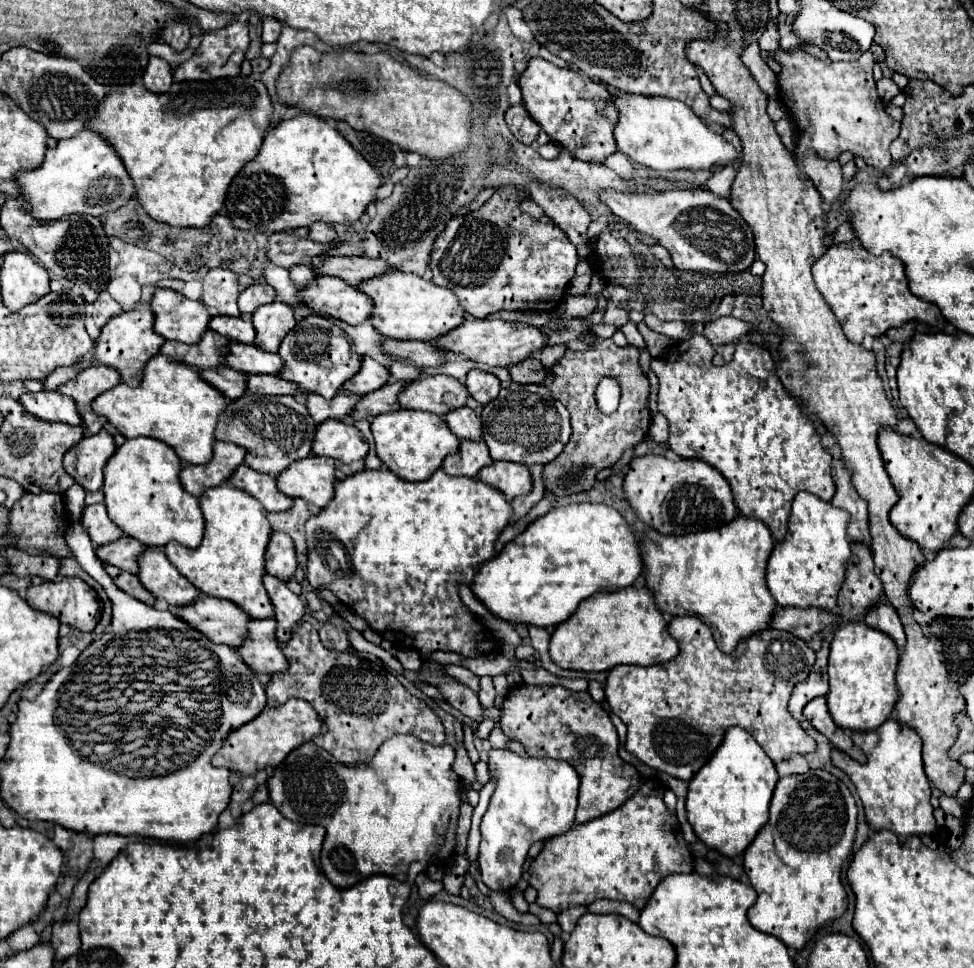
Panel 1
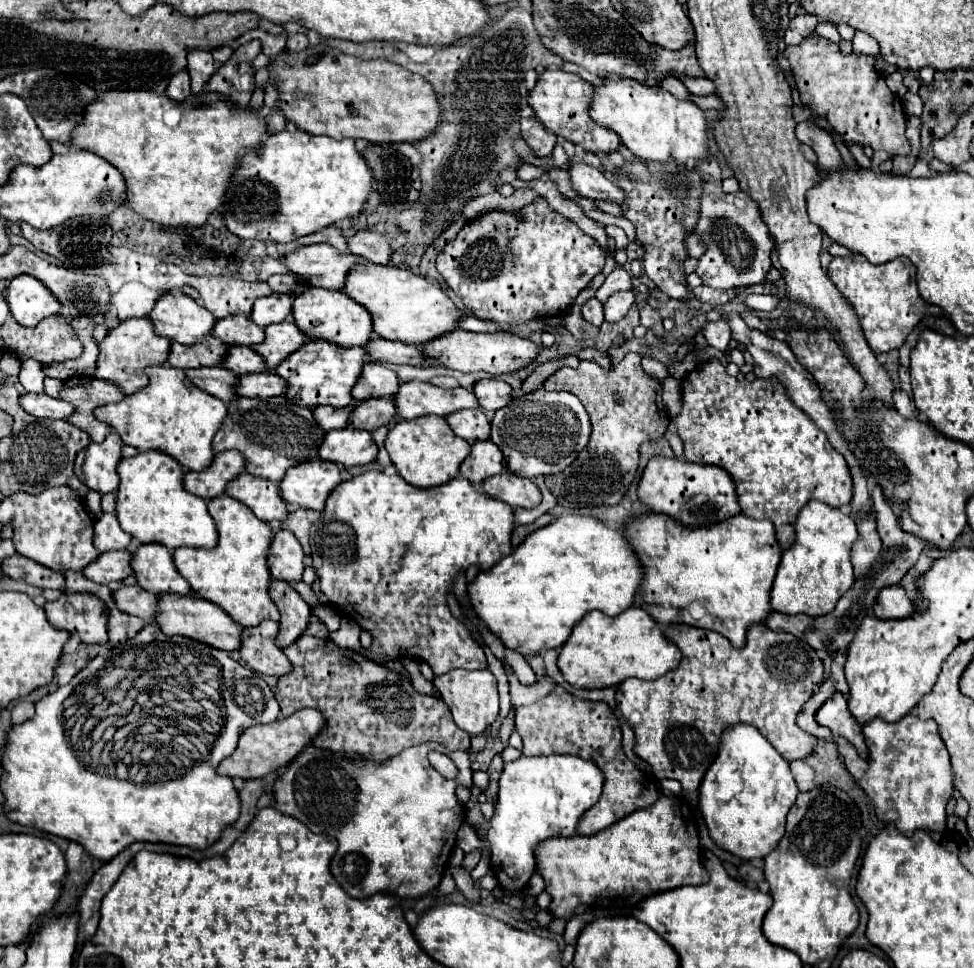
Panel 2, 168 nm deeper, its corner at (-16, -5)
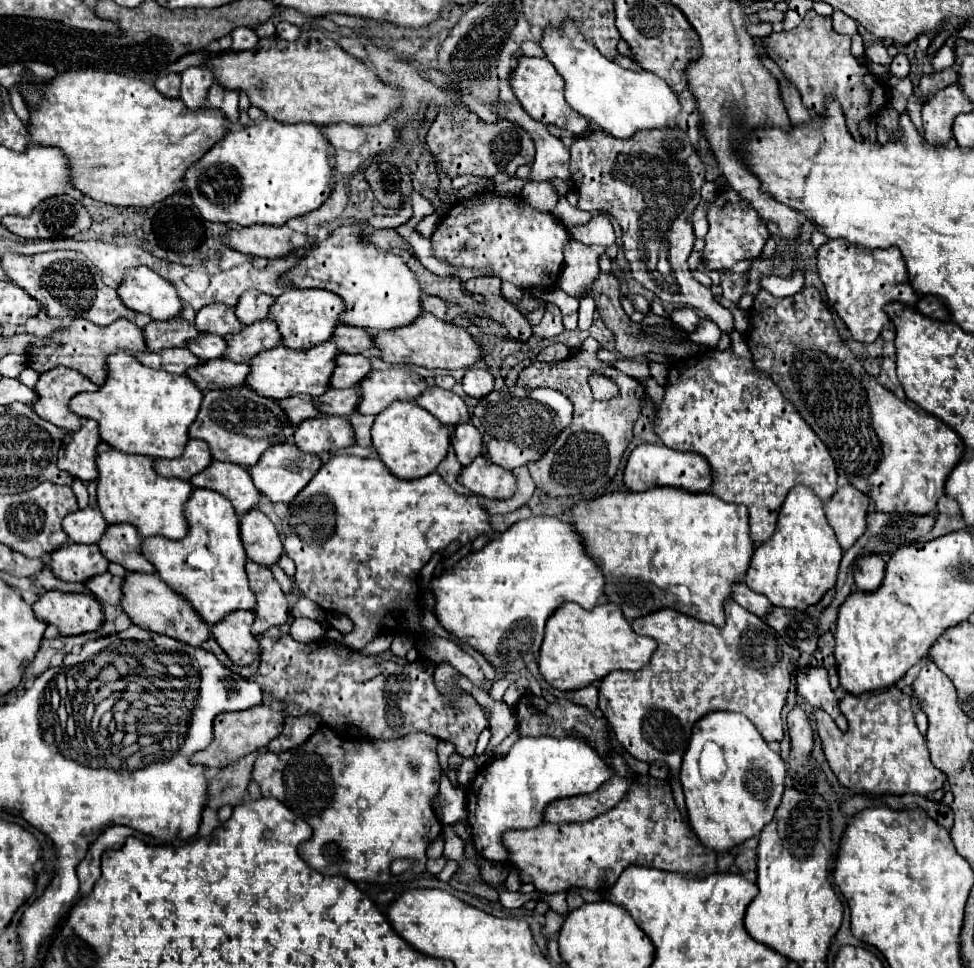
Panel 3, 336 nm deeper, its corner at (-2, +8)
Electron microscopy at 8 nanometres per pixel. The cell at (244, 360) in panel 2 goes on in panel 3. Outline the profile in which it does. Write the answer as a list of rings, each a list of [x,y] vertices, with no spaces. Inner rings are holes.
[[[198,334],[194,340],[190,340],[190,344],[186,344],[186,348],[200,360],[212,360],[224,354],[226,342],[216,334]]]

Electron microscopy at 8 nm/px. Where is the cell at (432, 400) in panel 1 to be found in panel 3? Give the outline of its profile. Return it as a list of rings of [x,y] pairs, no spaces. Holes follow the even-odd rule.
[[[390,368],[382,372],[372,370],[360,382],[362,404],[358,412],[376,416],[396,400],[416,400],[426,388],[428,382],[406,368]]]

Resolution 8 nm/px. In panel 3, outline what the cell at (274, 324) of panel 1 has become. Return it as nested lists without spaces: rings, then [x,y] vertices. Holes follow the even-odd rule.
[[[262,320],[250,326],[244,326],[238,334],[224,336],[228,348],[226,358],[232,362],[248,364],[258,352],[270,350],[280,344],[280,332],[272,320]]]

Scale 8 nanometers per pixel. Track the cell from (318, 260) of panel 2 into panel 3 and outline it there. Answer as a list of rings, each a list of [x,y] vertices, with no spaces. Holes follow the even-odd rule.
[[[250,226],[232,228],[226,236],[226,246],[248,256],[266,256],[268,260],[282,258],[300,246],[306,246],[306,236],[284,226]]]

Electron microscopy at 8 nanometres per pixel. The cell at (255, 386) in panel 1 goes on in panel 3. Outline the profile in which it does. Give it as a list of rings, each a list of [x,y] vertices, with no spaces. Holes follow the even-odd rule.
[[[216,358],[210,362],[202,362],[200,366],[186,372],[186,376],[202,390],[214,390],[214,388],[230,388],[244,384],[246,376],[250,372],[248,364],[236,364],[226,358]]]

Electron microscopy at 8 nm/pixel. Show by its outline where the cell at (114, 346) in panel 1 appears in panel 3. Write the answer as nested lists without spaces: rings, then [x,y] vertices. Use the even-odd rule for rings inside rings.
[[[74,318],[66,328],[52,332],[44,340],[44,346],[40,350],[34,348],[28,354],[28,366],[34,368],[38,374],[44,374],[56,366],[66,366],[66,368],[80,372],[94,384],[102,386],[106,380],[106,358],[110,354],[114,354],[116,350],[126,350],[130,354],[138,354],[138,352],[146,350],[142,330],[134,322],[116,320],[114,324],[102,328],[102,326],[94,326],[92,322],[88,322],[84,318]]]

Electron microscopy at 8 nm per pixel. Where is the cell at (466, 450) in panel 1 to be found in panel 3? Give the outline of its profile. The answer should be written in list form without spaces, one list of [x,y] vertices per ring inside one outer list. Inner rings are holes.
[[[462,422],[454,432],[454,450],[462,466],[468,466],[482,452],[482,434],[472,426],[472,422]]]

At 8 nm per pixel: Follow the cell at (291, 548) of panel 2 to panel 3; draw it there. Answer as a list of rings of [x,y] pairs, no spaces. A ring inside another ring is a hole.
[[[252,508],[240,516],[240,538],[248,558],[262,566],[272,566],[282,554],[282,542],[266,514]]]

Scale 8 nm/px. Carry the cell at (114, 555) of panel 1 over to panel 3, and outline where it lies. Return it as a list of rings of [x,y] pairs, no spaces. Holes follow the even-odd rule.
[[[64,544],[58,552],[52,552],[50,570],[54,576],[66,582],[86,582],[92,576],[104,574],[108,560],[102,556],[96,544]]]

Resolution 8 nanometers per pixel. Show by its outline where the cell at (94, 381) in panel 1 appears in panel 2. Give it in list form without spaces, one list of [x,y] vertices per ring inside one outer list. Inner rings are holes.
[[[72,377],[64,381],[60,391],[60,399],[72,403],[76,407],[74,415],[68,417],[70,423],[80,427],[90,435],[92,441],[100,443],[108,435],[108,425],[94,417],[94,409],[100,405],[116,403],[124,397],[116,383],[108,383],[96,377]]]

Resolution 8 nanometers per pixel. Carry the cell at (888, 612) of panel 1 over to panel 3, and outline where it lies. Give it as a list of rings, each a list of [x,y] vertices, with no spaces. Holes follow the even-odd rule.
[[[864,556],[862,560],[858,560],[858,564],[854,564],[856,588],[864,592],[872,592],[882,584],[884,572],[886,572],[884,556]]]

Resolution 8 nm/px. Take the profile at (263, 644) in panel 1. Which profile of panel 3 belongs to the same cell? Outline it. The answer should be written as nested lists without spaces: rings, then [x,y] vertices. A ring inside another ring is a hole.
[[[238,610],[224,616],[218,624],[210,628],[210,634],[228,654],[228,658],[238,666],[248,666],[260,656],[256,638],[250,634],[254,622],[254,612]]]

